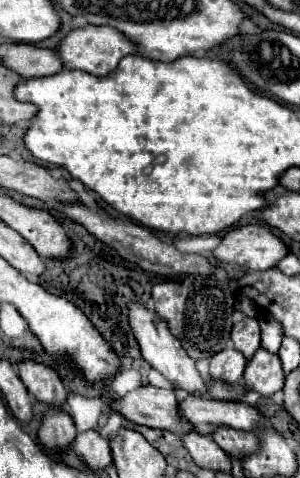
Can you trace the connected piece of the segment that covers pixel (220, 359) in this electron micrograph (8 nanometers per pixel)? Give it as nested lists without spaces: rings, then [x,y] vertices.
[[[225,348],[211,358],[209,376],[221,378],[229,384],[237,384],[243,378],[245,366],[247,366],[247,358],[241,352],[237,352],[235,348]]]

